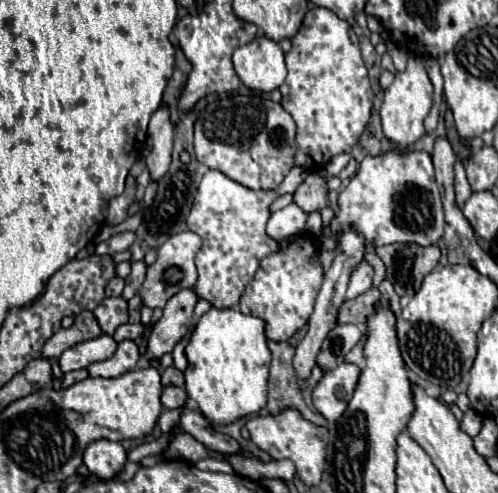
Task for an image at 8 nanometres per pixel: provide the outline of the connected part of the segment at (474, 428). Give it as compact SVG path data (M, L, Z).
M468 410L462 420L462 430L470 436L476 436L480 432L480 428L482 428L482 416L476 410Z

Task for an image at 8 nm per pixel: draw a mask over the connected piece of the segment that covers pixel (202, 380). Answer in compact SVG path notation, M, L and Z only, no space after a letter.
M210 308L198 320L198 324L190 336L190 342L186 346L186 356L188 356L188 368L184 372L186 392L192 400L198 402L202 414L212 424L230 424L242 416L258 414L266 406L268 366L270 366L272 354L270 354L268 340L264 334L264 320L260 320L252 314L242 314L240 310L234 310L234 308L224 308L224 310Z

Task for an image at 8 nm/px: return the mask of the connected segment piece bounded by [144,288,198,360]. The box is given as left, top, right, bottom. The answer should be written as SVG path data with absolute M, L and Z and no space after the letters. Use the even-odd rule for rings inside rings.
M186 288L184 292L178 292L168 300L162 318L150 332L148 352L144 354L144 360L160 358L162 354L172 352L172 348L192 330L196 302L198 296L196 292L192 292L192 288Z

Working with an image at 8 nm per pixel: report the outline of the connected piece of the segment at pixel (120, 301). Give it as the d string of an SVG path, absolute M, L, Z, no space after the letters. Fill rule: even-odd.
M104 298L102 304L94 310L94 316L100 328L112 336L120 324L128 322L128 304L124 298Z

